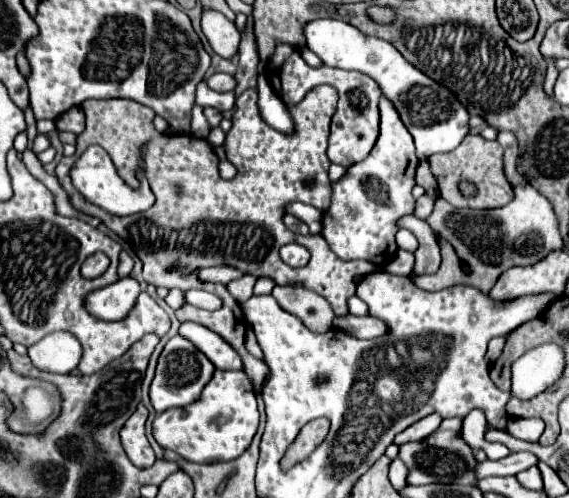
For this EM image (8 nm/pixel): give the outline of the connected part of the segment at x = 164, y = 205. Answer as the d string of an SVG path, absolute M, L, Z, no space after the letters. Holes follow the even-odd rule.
M319 85L315 89L311 89L307 93L307 97L295 105L289 107L293 121L295 121L295 131L292 135L286 135L282 132L269 127L261 115L259 115L259 105L257 104L258 95L255 89L248 89L237 97L235 101L235 113L232 116L232 127L227 133L227 139L223 143L223 149L227 153L227 159L237 167L237 175L231 181L225 181L219 177L219 159L215 149L207 143L207 139L199 139L195 135L163 135L153 127L153 113L149 107L131 101L131 99L109 99L109 101L95 101L89 99L81 105L81 109L87 113L87 127L85 131L77 137L77 153L73 157L63 157L57 165L57 177L61 181L61 185L65 187L65 191L71 197L71 203L75 209L93 215L97 219L101 219L111 231L115 231L119 237L123 237L139 255L139 259L143 261L143 277L147 283L155 285L155 287L177 287L177 289L205 289L211 291L215 295L219 295L223 299L223 307L219 311L205 311L199 307L191 307L185 305L179 311L175 311L179 321L193 321L193 323L201 323L203 327L215 331L217 335L221 335L241 357L243 357L243 365L245 365L245 373L249 375L249 379L253 381L255 389L261 391L261 373L263 367L269 367L263 359L255 359L243 345L243 315L235 315L235 299L231 297L231 293L227 291L225 285L219 283L203 283L197 273L203 267L213 267L213 265L231 265L241 269L243 273L251 273L251 275L267 275L271 279L275 279L277 285L303 285L319 295L323 295L337 317L345 317L347 311L347 299L355 294L357 275L365 276L374 272L374 263L365 260L344 261L340 259L325 243L325 239L321 235L299 235L299 243L305 245L311 251L311 261L305 267L289 267L287 263L281 261L279 257L279 249L291 241L297 241L297 235L293 231L289 231L283 223L283 215L285 215L285 207L293 201L299 201L305 204L313 205L320 211L329 208L329 195L331 195L331 181L329 181L329 157L326 151L328 147L328 138L330 134L330 123L335 107L337 107L337 91L329 85ZM89 145L99 145L103 147L111 161L117 167L119 177L123 177L123 181L127 185L137 185L137 171L143 171L143 175L147 177L147 183L151 187L151 191L155 193L157 201L155 205L145 211L145 213L137 213L137 215L127 215L127 217L117 217L117 215L109 215L107 211L103 211L97 205L91 205L89 201L83 199L83 195L73 187L71 183L71 167L75 165L75 161L81 157L81 153L89 147ZM305 179L315 179L315 183L311 187L305 187ZM173 263L183 263L185 269L181 271L171 271Z

